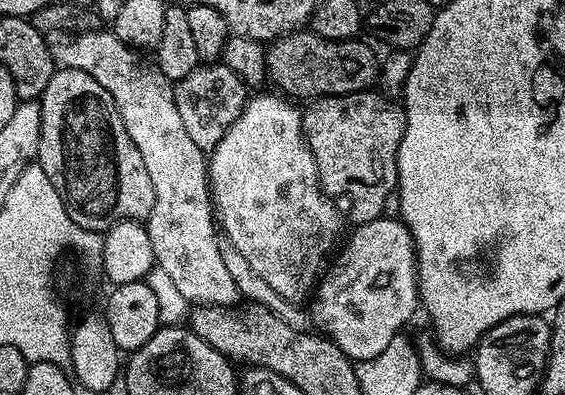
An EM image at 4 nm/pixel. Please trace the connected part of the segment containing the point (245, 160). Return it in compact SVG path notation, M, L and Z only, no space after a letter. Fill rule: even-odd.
M276 93L273 94L261 94L258 98L250 97L248 101L246 101L241 115L233 121L231 128L227 128L223 140L219 140L217 147L208 155L207 177L209 180L209 193L211 195L211 206L215 211L216 221L219 223L223 234L223 229L225 229L224 237L228 242L245 257L247 264L251 264L251 268L255 268L255 272L259 272L259 276L261 276L275 292L279 292L279 296L283 296L289 302L301 304L314 293L315 287L319 279L324 275L327 269L327 263L330 261L331 255L334 253L335 247L342 237L341 214L333 207L333 205L335 205L334 199L321 189L317 165L313 159L313 153L309 151L309 143L301 127L302 111L300 109L296 110L296 108L293 107L296 105L294 105L288 97L278 96Z

